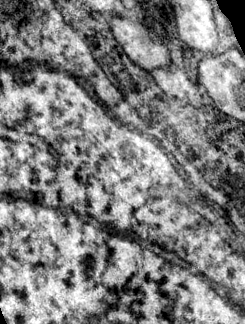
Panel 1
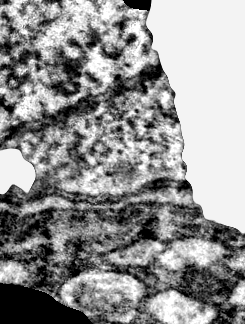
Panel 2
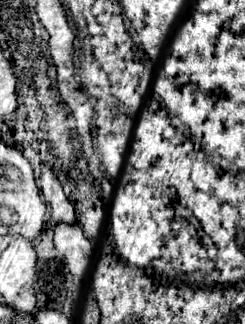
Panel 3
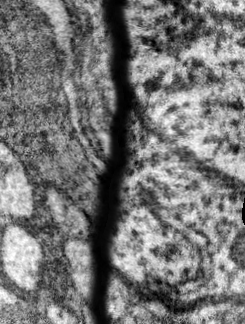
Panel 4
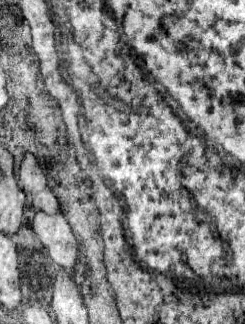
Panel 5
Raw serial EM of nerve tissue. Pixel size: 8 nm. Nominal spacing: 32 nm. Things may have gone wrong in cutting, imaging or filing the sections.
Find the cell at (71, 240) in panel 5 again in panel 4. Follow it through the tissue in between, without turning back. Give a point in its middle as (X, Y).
(84, 265)

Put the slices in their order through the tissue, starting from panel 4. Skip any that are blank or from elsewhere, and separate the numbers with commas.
4, 1, 2, 3, 5

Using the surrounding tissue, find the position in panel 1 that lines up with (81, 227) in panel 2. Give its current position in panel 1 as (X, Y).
(199, 148)

